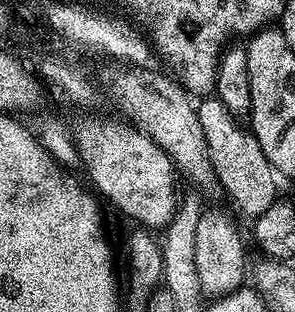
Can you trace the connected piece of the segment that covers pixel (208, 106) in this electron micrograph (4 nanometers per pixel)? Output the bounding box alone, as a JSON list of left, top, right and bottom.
[197,97,277,219]

